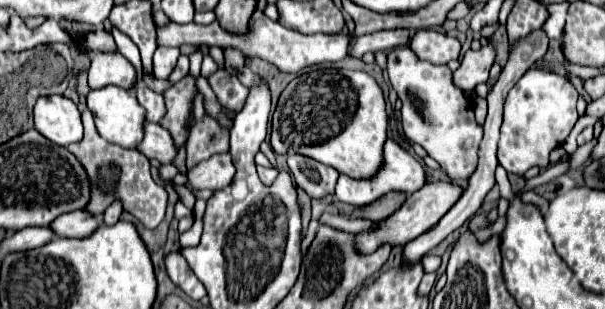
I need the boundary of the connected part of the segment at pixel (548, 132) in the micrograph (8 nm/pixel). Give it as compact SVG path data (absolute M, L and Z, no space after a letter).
M537 66L529 68L523 74L523 78L509 90L509 96L505 100L501 138L497 150L499 164L513 174L525 174L533 166L547 168L551 150L559 148L565 142L579 118L575 110L577 96L579 92L565 76Z

